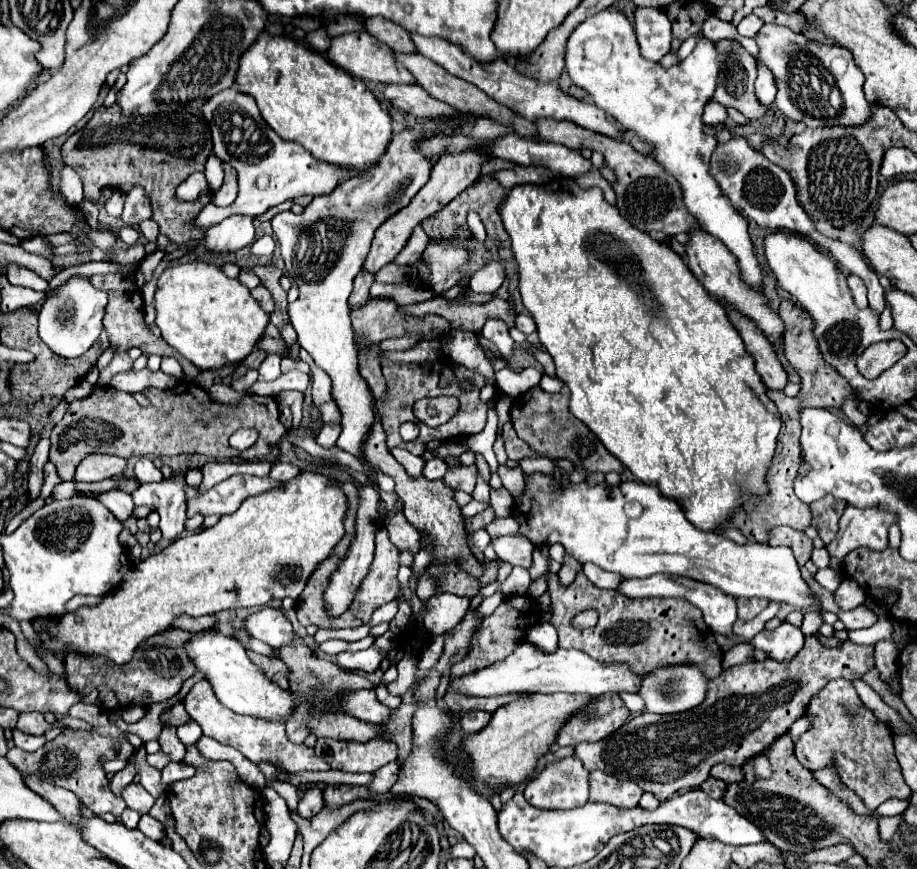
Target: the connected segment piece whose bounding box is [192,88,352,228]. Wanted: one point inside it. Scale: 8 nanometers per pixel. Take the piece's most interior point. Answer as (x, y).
(270, 170)

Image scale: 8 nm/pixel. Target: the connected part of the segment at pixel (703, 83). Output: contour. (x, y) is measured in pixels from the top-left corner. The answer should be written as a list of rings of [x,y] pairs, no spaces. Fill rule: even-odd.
[[[606,8],[598,14],[594,14],[592,18],[584,20],[570,34],[570,38],[566,42],[564,60],[566,60],[566,70],[572,78],[572,82],[576,86],[584,88],[588,92],[590,100],[594,104],[598,104],[598,108],[602,108],[610,118],[614,118],[620,126],[634,130],[634,134],[650,146],[650,156],[654,160],[658,160],[658,164],[664,168],[664,172],[674,176],[676,182],[680,184],[686,210],[700,222],[704,232],[722,240],[726,244],[726,248],[736,256],[742,280],[748,282],[752,290],[764,292],[764,272],[758,264],[754,244],[748,234],[748,220],[720,192],[720,184],[716,184],[716,178],[710,174],[710,156],[716,150],[718,140],[704,132],[702,114],[704,114],[704,106],[710,102],[710,98],[716,90],[716,78],[718,78],[718,70],[720,70],[718,62],[716,62],[714,42],[708,38],[702,38],[688,58],[684,58],[680,64],[676,64],[672,68],[662,68],[658,62],[648,62],[640,56],[636,34],[634,34],[634,28],[628,22],[628,18],[614,8]]]

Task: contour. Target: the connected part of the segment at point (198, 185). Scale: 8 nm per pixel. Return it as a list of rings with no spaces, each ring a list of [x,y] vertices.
[[[196,172],[192,176],[188,176],[178,188],[176,188],[176,198],[182,202],[194,202],[198,200],[202,194],[208,192],[208,182],[204,172]]]

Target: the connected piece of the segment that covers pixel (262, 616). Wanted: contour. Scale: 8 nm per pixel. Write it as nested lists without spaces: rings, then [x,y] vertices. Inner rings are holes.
[[[264,608],[260,612],[254,612],[244,618],[244,628],[258,640],[270,644],[272,648],[280,648],[284,644],[290,644],[292,640],[292,624],[286,618],[282,610],[276,608]]]

